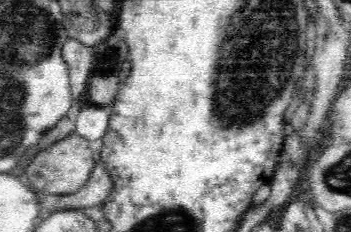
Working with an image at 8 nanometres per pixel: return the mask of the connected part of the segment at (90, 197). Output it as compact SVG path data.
M97 156L94 170L90 179L86 181L78 192L63 195L41 195L41 209L43 215L64 210L83 210L87 207L94 207L102 200L105 200L112 191L112 181L105 171L102 160Z

